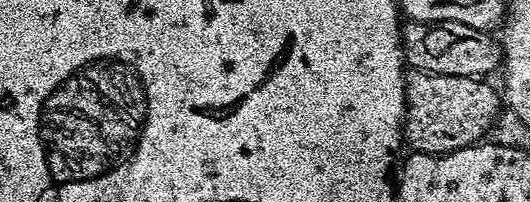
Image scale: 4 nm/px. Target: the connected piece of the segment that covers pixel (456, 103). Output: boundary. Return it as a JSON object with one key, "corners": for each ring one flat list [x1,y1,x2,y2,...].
{"corners":[[411,71,406,78,406,115,402,134,407,145,416,152,427,152,441,156,444,152,455,152,469,144,479,143,491,131,500,116,500,92,485,79,472,76,445,76,431,72]]}

